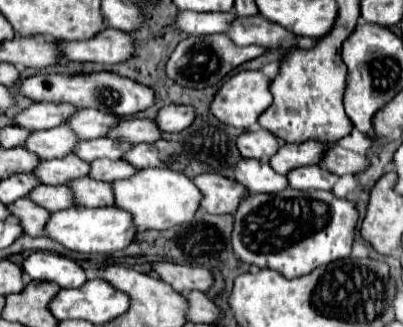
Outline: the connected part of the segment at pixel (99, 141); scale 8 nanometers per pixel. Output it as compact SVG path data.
M96 138L96 140L82 140L80 146L74 150L74 154L86 162L92 162L98 158L120 160L130 148L132 146L128 142L120 142L114 138Z

